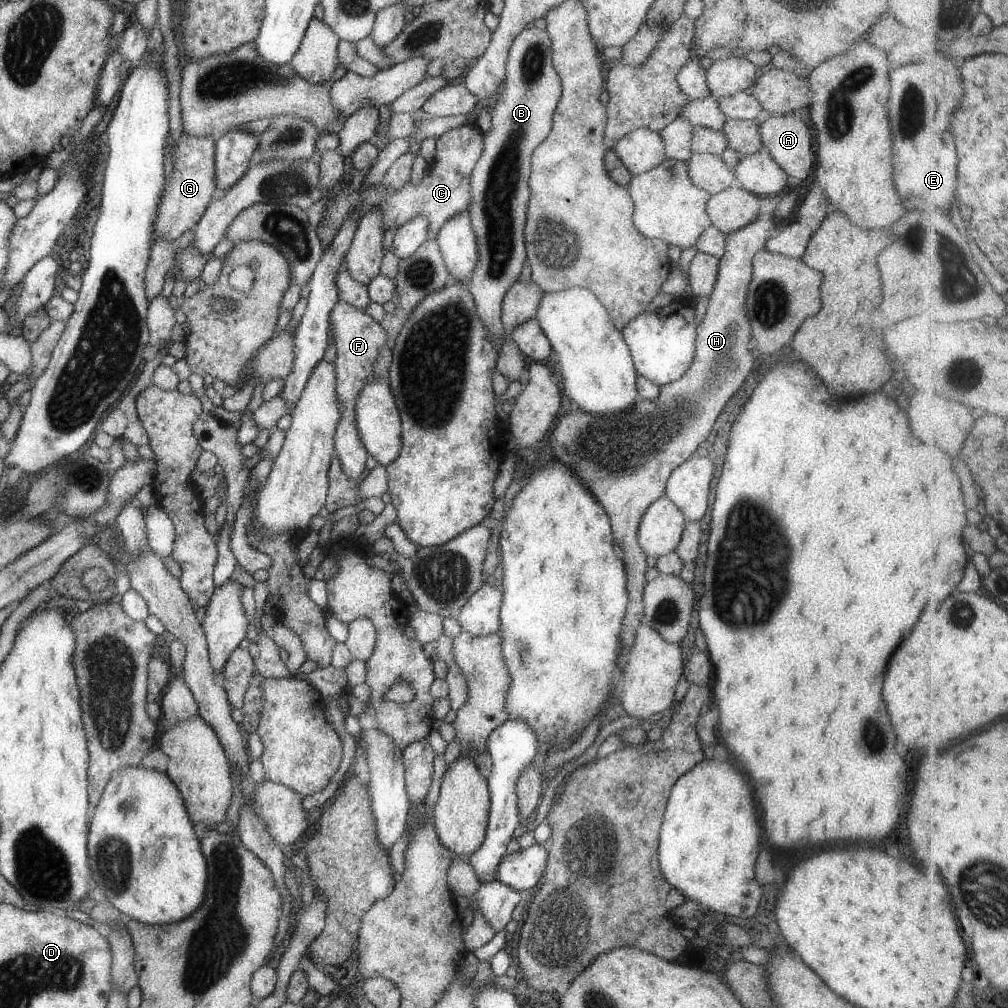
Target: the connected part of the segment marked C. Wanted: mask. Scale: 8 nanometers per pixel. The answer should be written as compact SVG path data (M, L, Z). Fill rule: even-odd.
M467 124L452 128L435 139L435 158L427 164L427 170L417 186L413 186L408 181L406 185L393 191L392 189L386 189L382 183L369 187L361 182L357 192L347 194L348 191L344 189L333 198L327 198L329 202L327 202L327 206L321 214L322 218L315 229L321 246L327 248L343 219L353 215L358 218L359 222L360 218L373 207L380 210L384 232L391 227L396 229L414 216L423 215L428 220L426 240L435 239L437 231L447 218L468 208L470 203L470 174L482 148L483 137L475 125ZM355 208L356 212L353 213L352 210Z

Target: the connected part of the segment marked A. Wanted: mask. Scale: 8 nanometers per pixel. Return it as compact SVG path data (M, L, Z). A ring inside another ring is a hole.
M789 113L772 115L767 120L763 120L758 128L762 145L767 148L770 158L785 172L786 176L791 176L795 180L810 178L816 155L811 146L812 132L808 121L799 120L797 116Z

